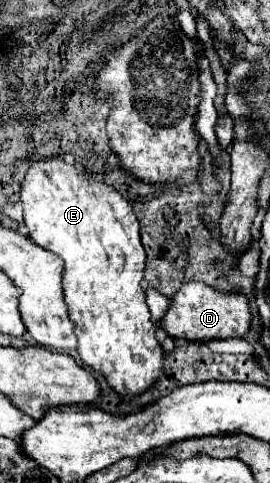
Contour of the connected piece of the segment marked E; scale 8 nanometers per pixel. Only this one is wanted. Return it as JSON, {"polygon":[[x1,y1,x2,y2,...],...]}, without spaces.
{"polygon":[[58,155,58,157,50,157,50,159,42,159,42,161,30,161,30,169,28,169,28,175,24,177,22,181,22,205,24,205,24,223,30,231,30,239,52,251,54,255,58,255,66,269,64,269,64,295,66,295,66,305,70,309,70,319,76,323,76,337,78,337,78,353,82,357,82,361,92,367,94,371,98,371,106,381,108,385,124,397,124,401,130,401,134,395,140,395,144,391,148,391,156,381,158,377,164,373,164,351,156,339,156,327,154,323,150,321,150,311,148,311,148,305,146,305,146,295,144,295,144,289,140,285,140,281,144,279,144,263,146,263,146,253,144,253,144,247,140,243,140,231,138,231,138,219,134,215,134,209,132,205,112,187,104,185,104,183,96,183,84,169,80,169,80,165,72,159,72,155]]}

